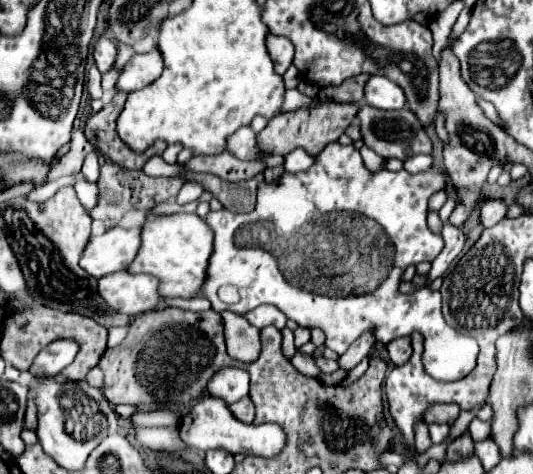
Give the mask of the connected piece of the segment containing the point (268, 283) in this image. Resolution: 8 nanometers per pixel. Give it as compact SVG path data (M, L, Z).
M332 143L332 145L326 145L324 151L320 151L316 155L316 163L308 169L308 171L302 171L300 175L296 173L284 173L278 181L272 181L272 183L266 183L262 181L258 185L258 201L256 201L256 207L254 211L250 213L232 213L228 209L220 209L220 211L210 211L206 215L206 223L214 229L214 253L210 257L210 265L208 265L208 281L204 283L204 289L202 289L202 295L210 299L212 303L212 309L222 313L222 311L234 311L234 313L248 313L252 309L256 309L258 305L264 305L264 303L270 303L274 307L278 307L288 319L296 321L298 325L304 325L304 327L318 327L324 331L326 335L326 347L336 351L338 355L344 355L346 349L356 341L360 339L364 333L372 333L376 343L390 343L392 339L400 337L400 335L412 335L414 331L422 333L424 335L424 349L426 349L426 355L428 355L428 365L424 365L426 373L432 375L434 379L438 381L456 381L458 377L464 377L468 375L474 365L476 365L476 355L478 355L478 345L476 341L472 341L472 337L452 329L444 317L442 317L442 311L440 311L440 293L430 293L430 289L418 289L418 293L412 293L412 295L402 295L398 291L398 285L402 283L402 273L406 271L408 265L416 265L420 261L434 261L436 255L442 251L444 247L444 241L440 235L434 235L428 225L426 225L426 211L428 211L428 199L436 193L436 191L442 191L446 189L446 171L432 165L430 169L426 171L420 171L416 175L408 173L408 171L398 171L398 173L392 173L392 171L368 171L360 153L354 149L354 145L340 145L340 143Z

